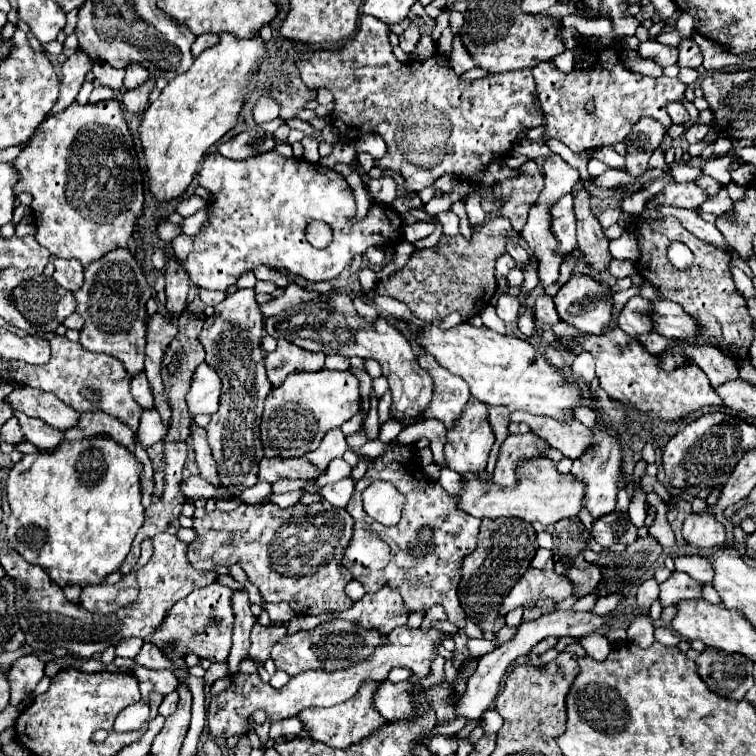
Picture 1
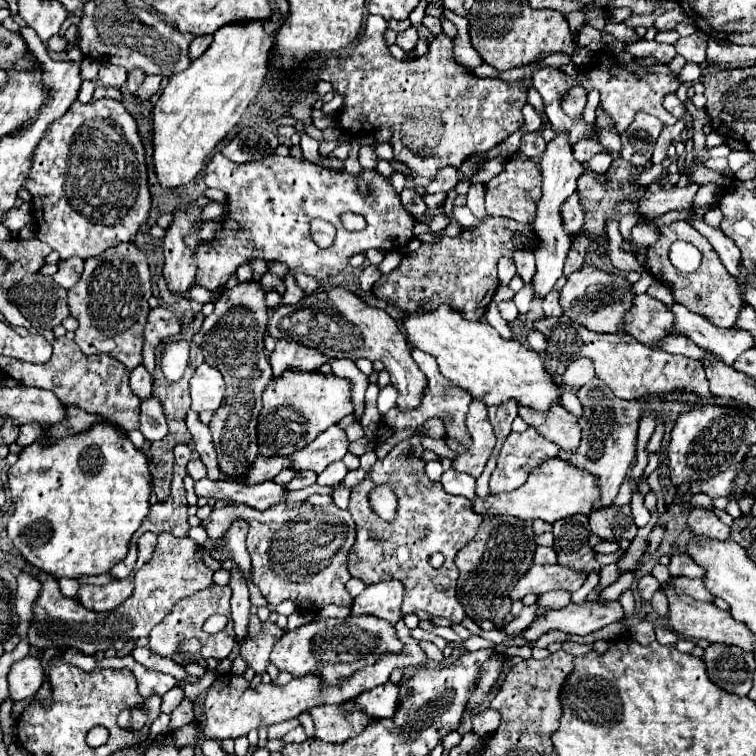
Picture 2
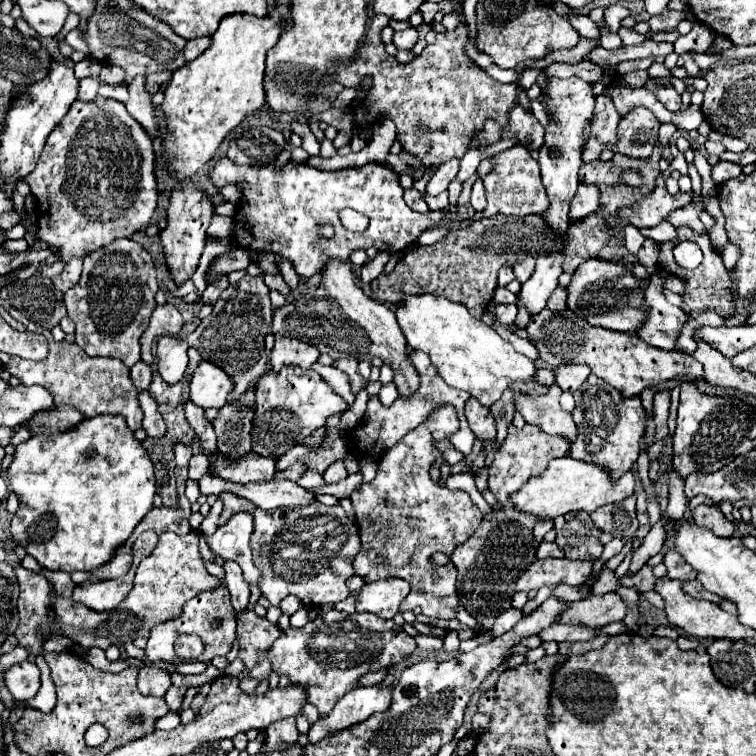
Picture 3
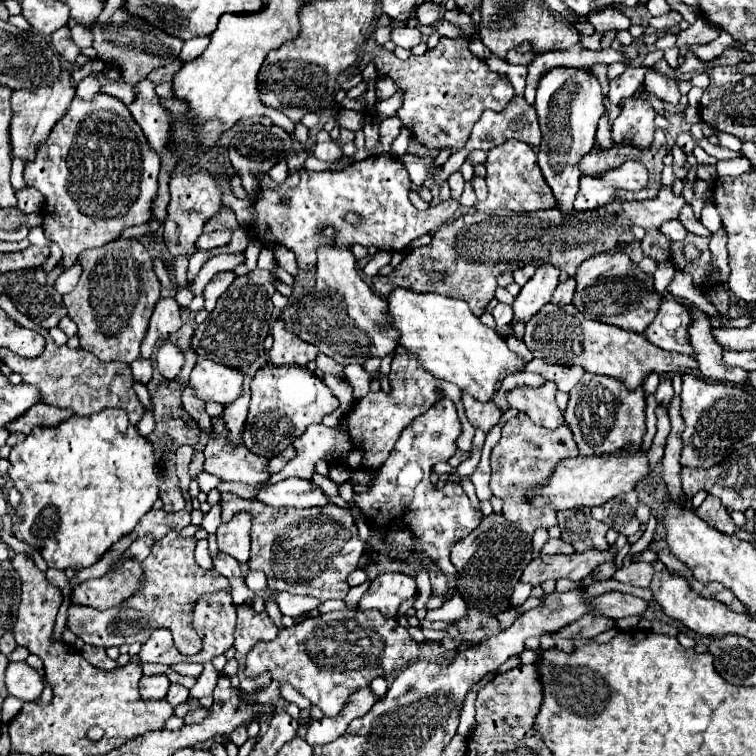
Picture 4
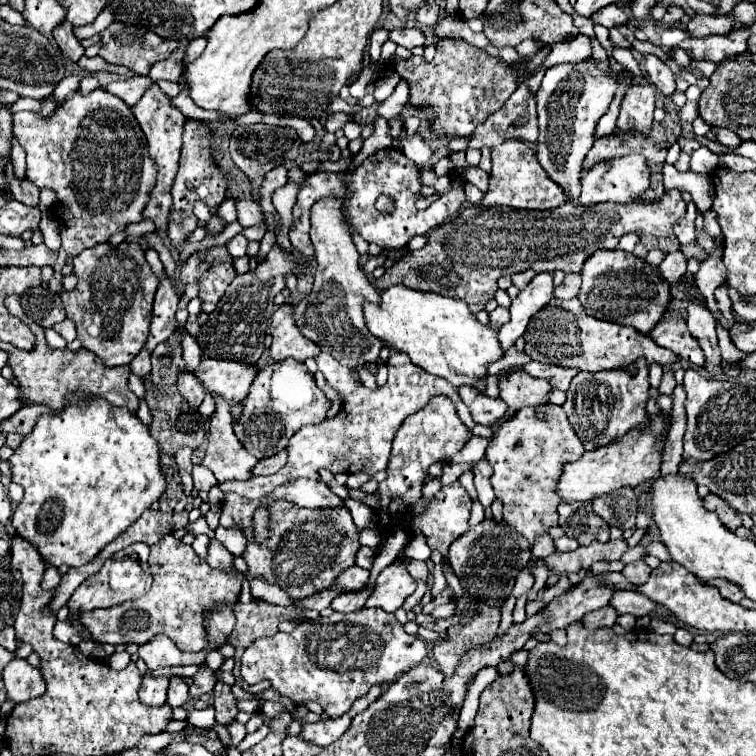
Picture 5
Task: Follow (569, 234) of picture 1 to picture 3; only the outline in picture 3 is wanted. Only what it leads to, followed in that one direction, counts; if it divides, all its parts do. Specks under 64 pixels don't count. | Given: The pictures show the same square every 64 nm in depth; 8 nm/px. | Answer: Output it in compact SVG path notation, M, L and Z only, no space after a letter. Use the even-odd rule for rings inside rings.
M580 184L576 196L570 202L570 222L578 222L598 210L598 190L592 184Z

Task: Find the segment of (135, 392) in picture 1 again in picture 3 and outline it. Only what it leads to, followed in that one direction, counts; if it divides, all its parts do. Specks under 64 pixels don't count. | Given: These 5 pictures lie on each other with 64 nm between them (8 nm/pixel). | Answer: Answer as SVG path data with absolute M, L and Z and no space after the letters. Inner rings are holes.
M140 360L138 364L134 364L130 368L130 378L132 378L132 382L134 382L134 386L136 386L138 392L148 390L148 386L152 382L152 368L146 362Z

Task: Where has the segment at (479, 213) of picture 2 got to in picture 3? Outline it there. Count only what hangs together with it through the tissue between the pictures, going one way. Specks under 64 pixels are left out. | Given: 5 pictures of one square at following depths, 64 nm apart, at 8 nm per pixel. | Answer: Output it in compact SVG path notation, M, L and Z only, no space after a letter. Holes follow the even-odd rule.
M476 180L472 186L472 194L470 194L470 204L476 212L482 212L486 208L486 196L484 196L484 184L482 180Z

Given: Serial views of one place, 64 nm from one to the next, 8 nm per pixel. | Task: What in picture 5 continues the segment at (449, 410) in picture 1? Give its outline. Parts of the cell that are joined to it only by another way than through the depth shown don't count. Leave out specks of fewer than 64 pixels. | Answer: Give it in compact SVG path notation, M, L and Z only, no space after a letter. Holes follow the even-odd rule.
M320 352L316 356L318 362L318 370L326 376L326 382L344 396L344 404L342 410L336 414L334 420L326 420L318 426L304 426L300 432L296 432L290 442L288 442L288 462L282 470L278 470L272 476L256 476L248 482L222 482L218 484L218 488L222 492L236 492L244 498L250 500L260 500L266 494L270 494L276 486L284 484L286 480L292 478L310 478L316 480L318 478L318 470L326 468L330 472L368 472L374 474L378 470L386 470L388 466L388 456L390 456L390 448L392 448L392 440L394 434L398 432L400 424L414 414L416 410L422 410L432 396L444 394L448 396L454 403L460 420L464 422L464 426L472 432L474 422L472 416L468 414L468 408L458 394L454 390L454 386L450 382L444 382L444 378L436 378L434 374L428 374L426 370L420 370L420 366L412 364L408 360L408 354L400 354L394 352L386 364L388 368L388 382L382 388L376 390L368 390L366 386L358 384L350 370L340 366L332 356Z

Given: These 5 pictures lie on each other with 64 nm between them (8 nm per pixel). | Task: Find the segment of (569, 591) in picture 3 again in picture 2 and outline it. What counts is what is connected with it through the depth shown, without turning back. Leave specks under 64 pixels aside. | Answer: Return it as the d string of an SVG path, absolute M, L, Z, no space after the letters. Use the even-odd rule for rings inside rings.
M564 590L546 592L538 601L539 608L536 612L536 616L539 616L546 611L562 609L570 603L570 598L571 593Z

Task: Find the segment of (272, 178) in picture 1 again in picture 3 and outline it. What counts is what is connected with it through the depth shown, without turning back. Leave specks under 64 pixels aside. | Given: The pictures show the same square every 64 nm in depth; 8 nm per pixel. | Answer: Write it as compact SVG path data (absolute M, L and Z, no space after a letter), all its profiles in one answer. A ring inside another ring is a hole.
M220 158L210 170L210 182L216 188L236 184L242 190L242 198L234 214L232 240L240 248L272 252L290 260L298 276L314 276L322 272L328 260L346 262L352 250L376 248L390 254L402 252L412 246L424 230L446 220L446 212L442 210L428 214L410 210L402 198L404 190L398 184L398 174L382 164L324 172L296 162L286 162L280 170L276 170L274 164L238 166L228 158ZM342 208L354 208L356 212L366 214L370 218L368 228L364 232L346 230L338 218ZM320 222L334 226L336 236L332 240L318 236Z

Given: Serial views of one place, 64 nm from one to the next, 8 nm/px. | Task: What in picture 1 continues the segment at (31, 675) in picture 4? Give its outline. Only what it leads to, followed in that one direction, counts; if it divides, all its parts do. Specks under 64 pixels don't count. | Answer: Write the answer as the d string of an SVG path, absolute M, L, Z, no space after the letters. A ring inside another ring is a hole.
M34 654L22 656L12 664L8 674L10 688L12 688L12 698L10 698L12 706L18 706L22 698L36 688L36 684L44 678L44 668L46 662Z

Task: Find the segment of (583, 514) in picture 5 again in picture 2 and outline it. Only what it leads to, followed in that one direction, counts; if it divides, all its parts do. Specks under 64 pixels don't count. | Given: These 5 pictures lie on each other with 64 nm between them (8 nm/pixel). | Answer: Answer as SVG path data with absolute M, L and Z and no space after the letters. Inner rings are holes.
M578 514L570 520L560 520L554 524L554 550L558 554L558 564L562 566L568 566L572 570L578 570L578 572L584 572L586 576L590 572L600 572L600 564L596 564L596 558L594 558L594 550L588 546L588 536L590 536L590 530L586 528L588 526L588 518Z

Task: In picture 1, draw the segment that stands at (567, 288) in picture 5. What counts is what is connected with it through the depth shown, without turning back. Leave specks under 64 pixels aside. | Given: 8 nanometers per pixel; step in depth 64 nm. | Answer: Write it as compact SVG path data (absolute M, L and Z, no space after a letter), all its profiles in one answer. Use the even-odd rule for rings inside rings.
M538 296L534 302L534 318L542 324L542 326L554 326L558 322L558 314L556 308L552 306L552 298L550 296Z

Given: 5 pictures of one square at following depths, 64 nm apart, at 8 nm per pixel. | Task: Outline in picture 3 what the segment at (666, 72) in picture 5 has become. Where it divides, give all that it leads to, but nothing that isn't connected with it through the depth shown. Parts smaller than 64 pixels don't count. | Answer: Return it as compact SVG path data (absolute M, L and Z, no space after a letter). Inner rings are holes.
M664 88L664 90L656 90L656 96L660 98L660 102L670 110L670 112L678 112L682 108L680 104L680 94L674 88Z

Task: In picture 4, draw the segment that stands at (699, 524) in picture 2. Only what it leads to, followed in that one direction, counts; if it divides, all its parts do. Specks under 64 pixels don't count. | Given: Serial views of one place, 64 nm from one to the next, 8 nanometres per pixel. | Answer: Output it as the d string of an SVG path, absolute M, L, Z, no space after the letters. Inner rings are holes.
M708 496L700 506L698 506L698 516L708 522L708 526L712 526L714 530L722 532L722 534L734 534L736 524L732 522L730 514L726 512L726 508L720 504L718 498Z

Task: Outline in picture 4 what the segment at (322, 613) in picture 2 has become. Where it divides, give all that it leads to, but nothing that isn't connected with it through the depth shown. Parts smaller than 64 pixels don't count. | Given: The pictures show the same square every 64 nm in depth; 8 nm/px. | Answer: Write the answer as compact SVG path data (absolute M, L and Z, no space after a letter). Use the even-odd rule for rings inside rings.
M367 580L366 582L364 582L364 584L361 584L360 586L350 588L350 591L344 599L344 602L349 609L352 610L357 608L360 598L366 593L366 590L368 590L368 588L370 587L370 582L370 580Z

